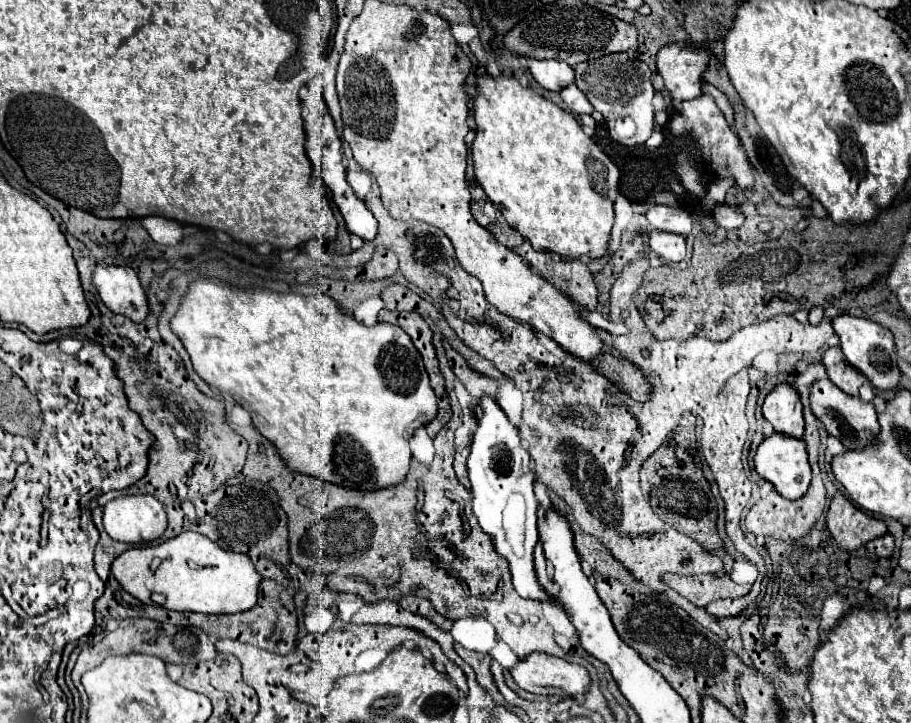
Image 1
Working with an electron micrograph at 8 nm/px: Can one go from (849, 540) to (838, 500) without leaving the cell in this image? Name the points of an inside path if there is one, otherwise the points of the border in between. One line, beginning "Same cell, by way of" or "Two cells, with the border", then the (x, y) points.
Same cell, by way of (847, 510)

